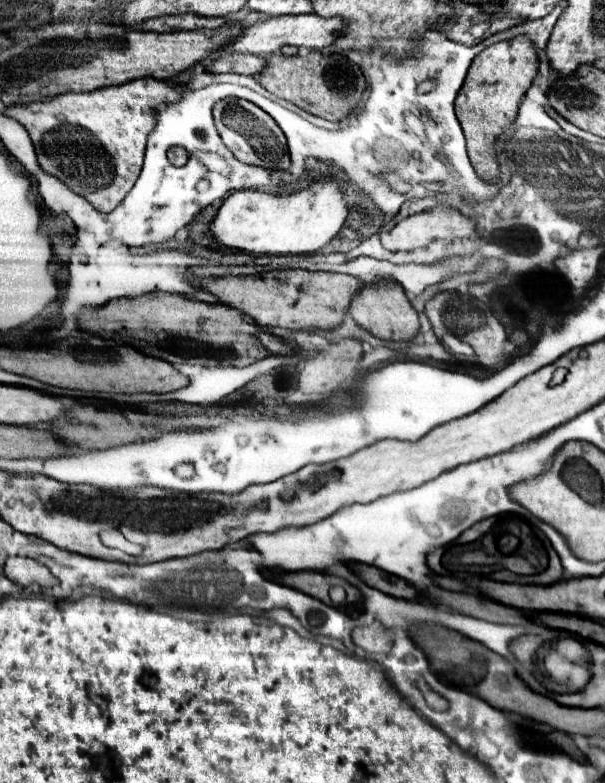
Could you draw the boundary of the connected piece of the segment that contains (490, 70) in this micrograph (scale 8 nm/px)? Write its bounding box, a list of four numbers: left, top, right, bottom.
[455,36,539,180]

